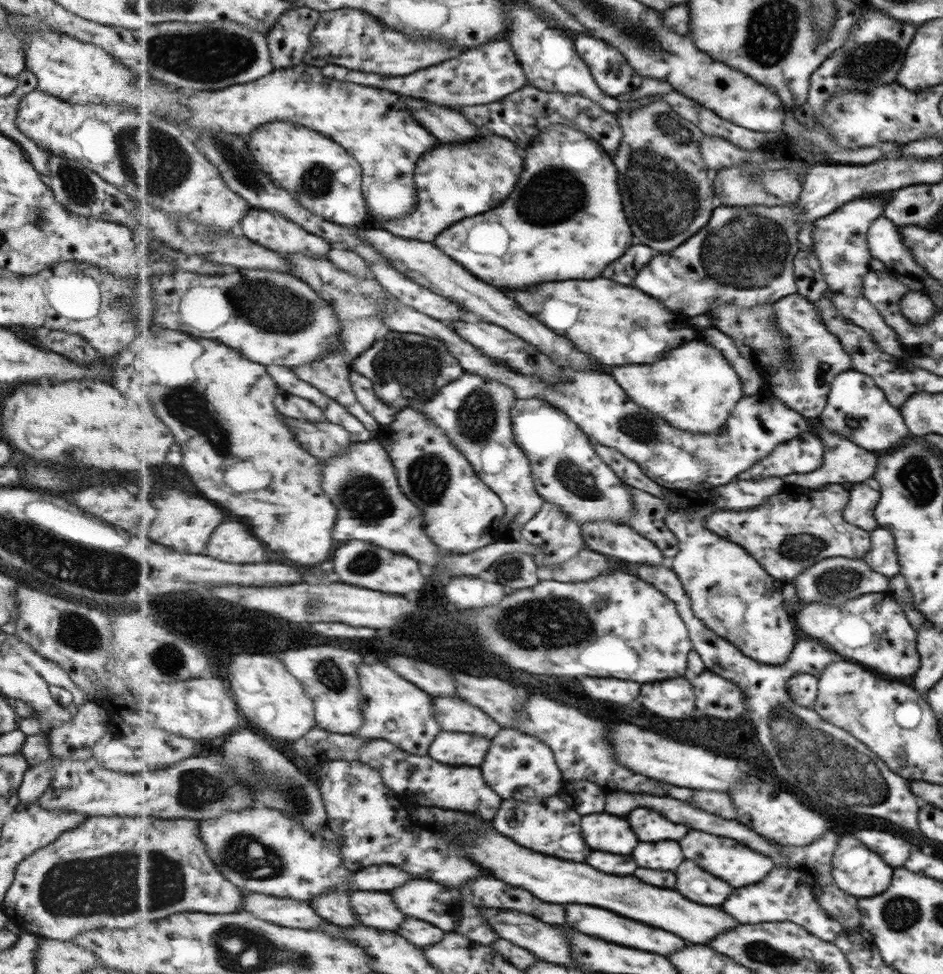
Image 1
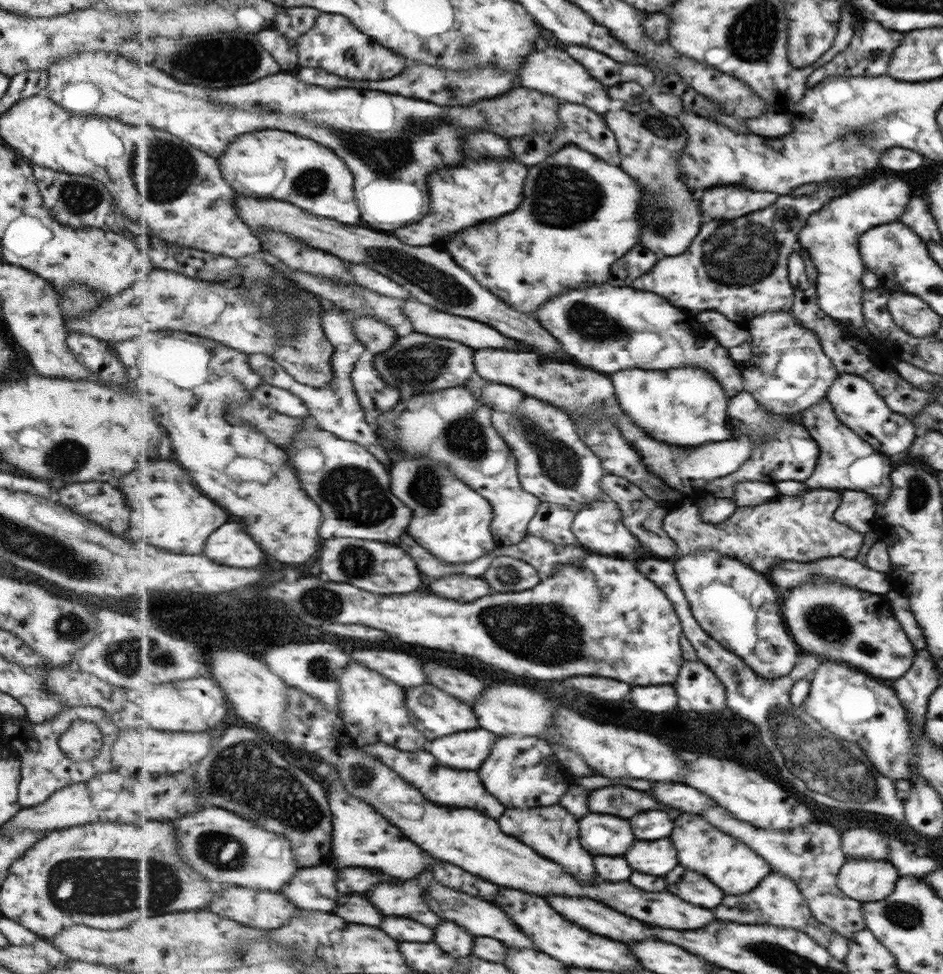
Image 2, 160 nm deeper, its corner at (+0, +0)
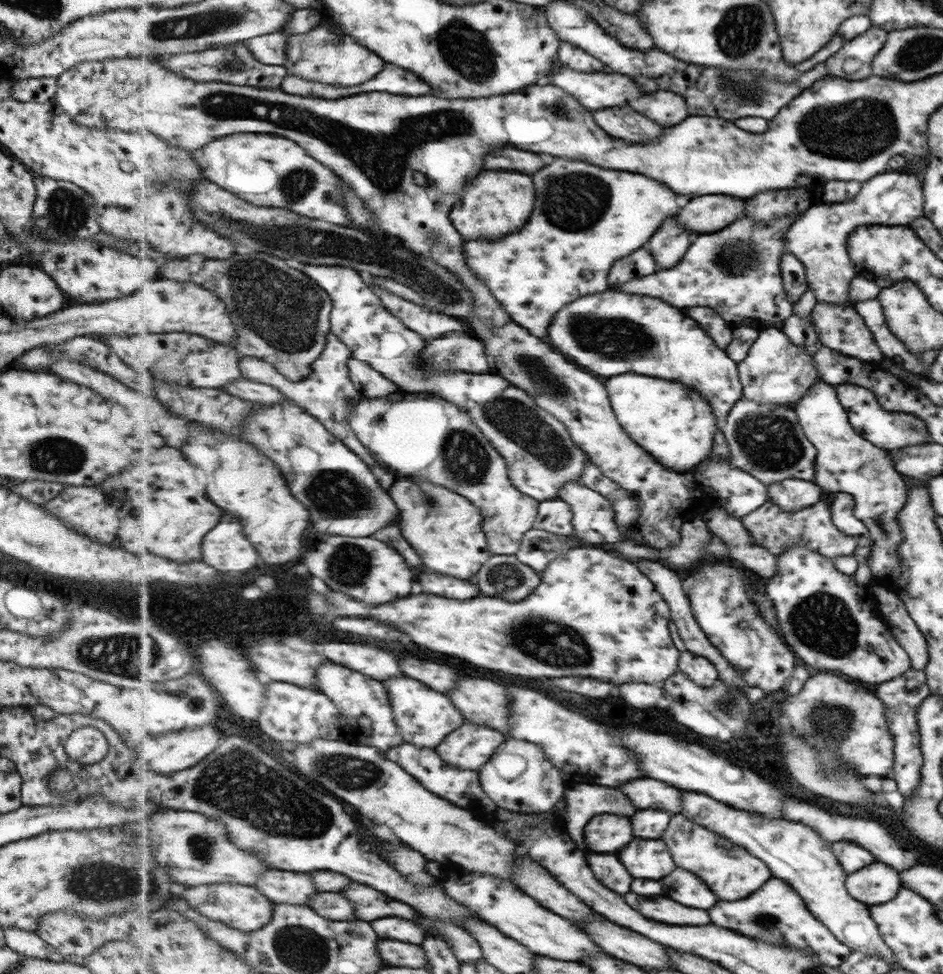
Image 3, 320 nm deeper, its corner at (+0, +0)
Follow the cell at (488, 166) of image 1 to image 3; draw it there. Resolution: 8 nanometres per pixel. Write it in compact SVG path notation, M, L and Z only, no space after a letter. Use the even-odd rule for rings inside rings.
M483 170L483 174L479 174L473 182L467 184L465 188L465 196L459 199L461 202L455 204L450 212L451 220L454 222L455 228L463 235L466 241L469 240L499 240L508 234L519 232L527 220L531 218L533 210L535 210L535 186L533 178L521 172L491 172L491 170Z

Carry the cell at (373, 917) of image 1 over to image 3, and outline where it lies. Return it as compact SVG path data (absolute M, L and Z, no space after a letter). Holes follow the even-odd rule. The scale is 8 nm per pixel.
M339 892L319 893L307 905L329 920L345 922L357 920L353 904L345 896L341 896Z

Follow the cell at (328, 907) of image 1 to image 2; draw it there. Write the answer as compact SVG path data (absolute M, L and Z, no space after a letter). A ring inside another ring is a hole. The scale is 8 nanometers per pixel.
M331 865L307 867L296 872L279 892L299 909L334 913L342 894L336 887L337 875Z

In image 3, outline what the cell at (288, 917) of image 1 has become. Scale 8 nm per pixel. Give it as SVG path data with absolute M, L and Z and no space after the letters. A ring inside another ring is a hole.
M213 883L188 887L182 891L182 896L187 898L201 915L219 923L225 923L231 928L243 932L253 932L263 928L273 920L273 905L275 902L269 900L256 886L235 884L235 883Z

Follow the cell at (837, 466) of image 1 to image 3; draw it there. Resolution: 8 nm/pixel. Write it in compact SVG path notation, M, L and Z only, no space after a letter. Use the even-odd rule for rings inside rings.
M817 381L796 405L793 409L798 414L806 439L817 450L813 483L827 496L838 492L852 496L852 514L867 527L865 534L871 541L870 555L864 561L869 567L872 584L895 588L893 580L902 573L899 546L903 541L896 519L906 504L906 480L893 468L893 458L888 451L855 434L830 384Z

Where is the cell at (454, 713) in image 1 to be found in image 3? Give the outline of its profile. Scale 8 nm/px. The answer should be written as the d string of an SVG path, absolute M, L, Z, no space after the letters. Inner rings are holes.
M402 676L384 680L382 683L391 697L391 707L395 711L394 717L405 743L435 749L451 732L468 722L446 693L429 688L420 680Z

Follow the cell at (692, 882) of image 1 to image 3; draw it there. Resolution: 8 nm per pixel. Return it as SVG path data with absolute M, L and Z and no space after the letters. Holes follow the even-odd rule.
M677 868L673 874L665 876L661 884L663 884L663 896L671 896L673 900L679 900L681 904L693 908L709 910L719 902L719 898L709 890L709 886L693 872L687 872L685 868Z

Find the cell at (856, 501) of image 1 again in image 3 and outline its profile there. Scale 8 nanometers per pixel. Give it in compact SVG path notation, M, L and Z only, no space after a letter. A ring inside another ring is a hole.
M846 492L832 493L828 496L830 516L835 528L847 536L865 534L867 527L852 514L854 502L852 496Z

